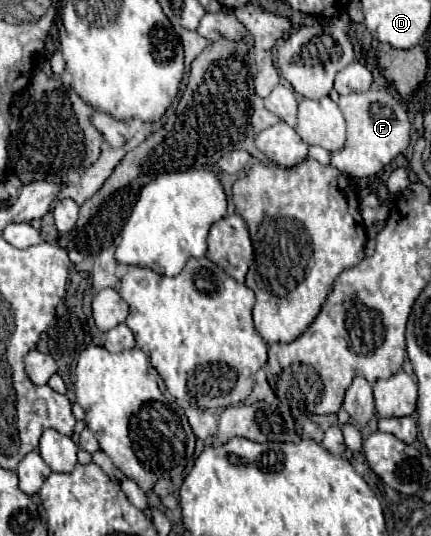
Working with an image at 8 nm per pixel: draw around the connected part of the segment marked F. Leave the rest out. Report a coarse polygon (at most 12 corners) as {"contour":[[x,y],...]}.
{"contour":[[385,89],[339,97],[347,121],[331,165],[371,177],[409,145],[403,103]]}

